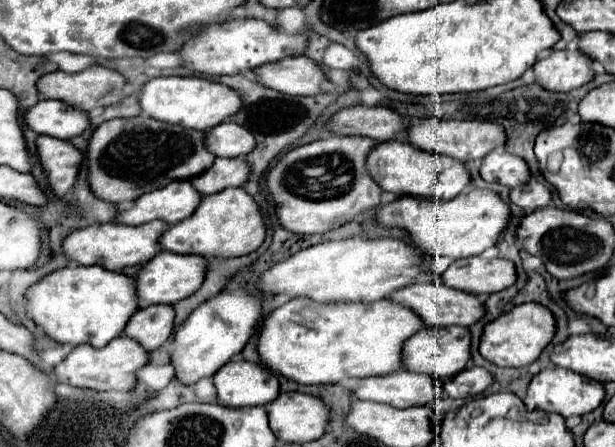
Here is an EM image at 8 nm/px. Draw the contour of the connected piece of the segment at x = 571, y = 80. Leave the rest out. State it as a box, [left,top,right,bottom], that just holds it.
[532,50,594,92]

